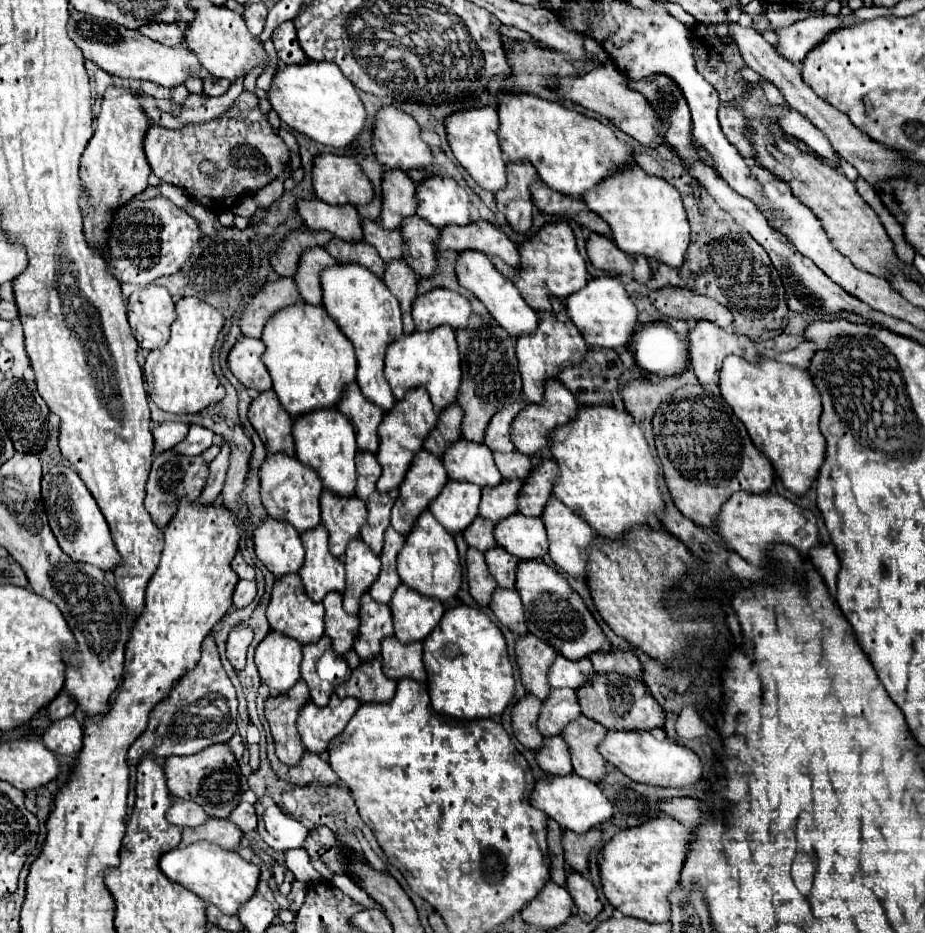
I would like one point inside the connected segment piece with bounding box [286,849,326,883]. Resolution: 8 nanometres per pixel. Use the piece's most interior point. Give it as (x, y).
(297, 860)

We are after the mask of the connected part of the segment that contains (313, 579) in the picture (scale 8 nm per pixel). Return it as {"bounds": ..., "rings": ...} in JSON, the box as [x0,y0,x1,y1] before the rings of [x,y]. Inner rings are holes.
{"bounds":[298,525,344,603],"rings":[[[318,525],[316,529],[302,535],[302,543],[306,549],[306,561],[298,575],[302,577],[306,595],[320,603],[330,591],[344,593],[344,563],[336,561],[336,557],[332,557],[328,551],[328,531]]]}

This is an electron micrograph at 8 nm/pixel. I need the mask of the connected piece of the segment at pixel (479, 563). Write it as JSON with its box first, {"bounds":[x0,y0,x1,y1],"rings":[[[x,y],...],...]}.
{"bounds":[466,547,498,607],"rings":[[[470,547],[466,553],[466,569],[468,569],[470,595],[480,607],[488,607],[498,585],[484,561],[484,553]]]}

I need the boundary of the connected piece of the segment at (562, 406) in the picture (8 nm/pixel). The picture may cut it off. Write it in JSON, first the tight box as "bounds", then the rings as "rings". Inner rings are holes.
{"bounds":[512,379,580,457],"rings":[[[550,379],[546,383],[546,401],[542,405],[528,403],[522,409],[522,413],[516,415],[516,421],[512,423],[512,443],[514,443],[516,451],[520,451],[520,453],[524,453],[528,457],[544,455],[548,451],[552,431],[556,427],[562,427],[562,425],[570,423],[578,415],[578,409],[580,409],[580,405],[572,397],[572,393],[558,379]]]}

